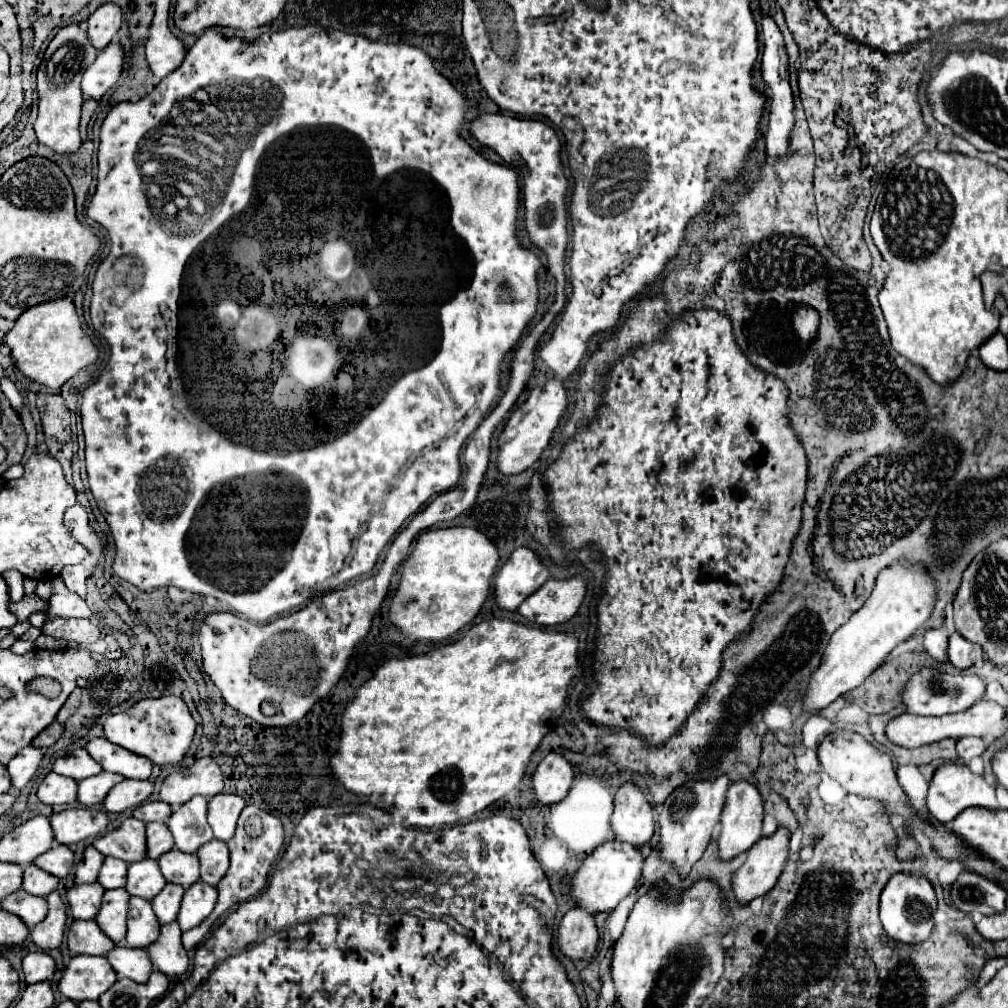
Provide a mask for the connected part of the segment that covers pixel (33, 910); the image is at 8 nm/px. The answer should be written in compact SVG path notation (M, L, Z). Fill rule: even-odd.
M18 889L10 897L4 899L2 909L18 915L30 929L34 929L46 917L46 899L36 895L26 895L26 891Z

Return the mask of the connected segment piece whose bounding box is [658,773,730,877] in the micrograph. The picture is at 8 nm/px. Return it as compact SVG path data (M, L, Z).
M718 775L712 781L698 781L698 783L684 783L676 787L668 799L662 803L660 809L660 855L670 861L682 877L690 873L690 867L702 857L708 841L712 839L714 827L722 813L722 803L726 799L726 789L730 781L726 775Z

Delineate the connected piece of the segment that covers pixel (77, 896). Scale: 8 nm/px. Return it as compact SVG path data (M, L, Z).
M100 883L74 885L68 889L68 903L74 919L96 919L98 907L102 907L104 887Z

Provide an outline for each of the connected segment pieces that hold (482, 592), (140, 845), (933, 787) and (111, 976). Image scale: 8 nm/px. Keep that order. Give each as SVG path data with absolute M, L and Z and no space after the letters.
M442 527L422 533L412 555L402 565L402 581L398 585L398 591L392 595L390 621L408 637L422 641L440 641L458 633L462 627L474 621L484 601L488 599L498 561L500 555L496 545L474 527Z
M130 817L112 833L94 841L94 847L106 857L118 857L126 863L136 863L146 859L146 833L144 823Z
M962 763L940 765L934 771L934 775L930 779L928 795L926 795L926 805L928 805L928 811L932 813L932 817L936 817L940 823L950 823L966 807L974 807L974 805L988 807L988 809L996 809L998 807L996 795L994 795L994 785L988 785L982 775L972 773Z
M78 955L68 963L58 989L74 1003L82 1003L86 999L96 1001L106 989L114 985L114 981L116 973L106 957Z

